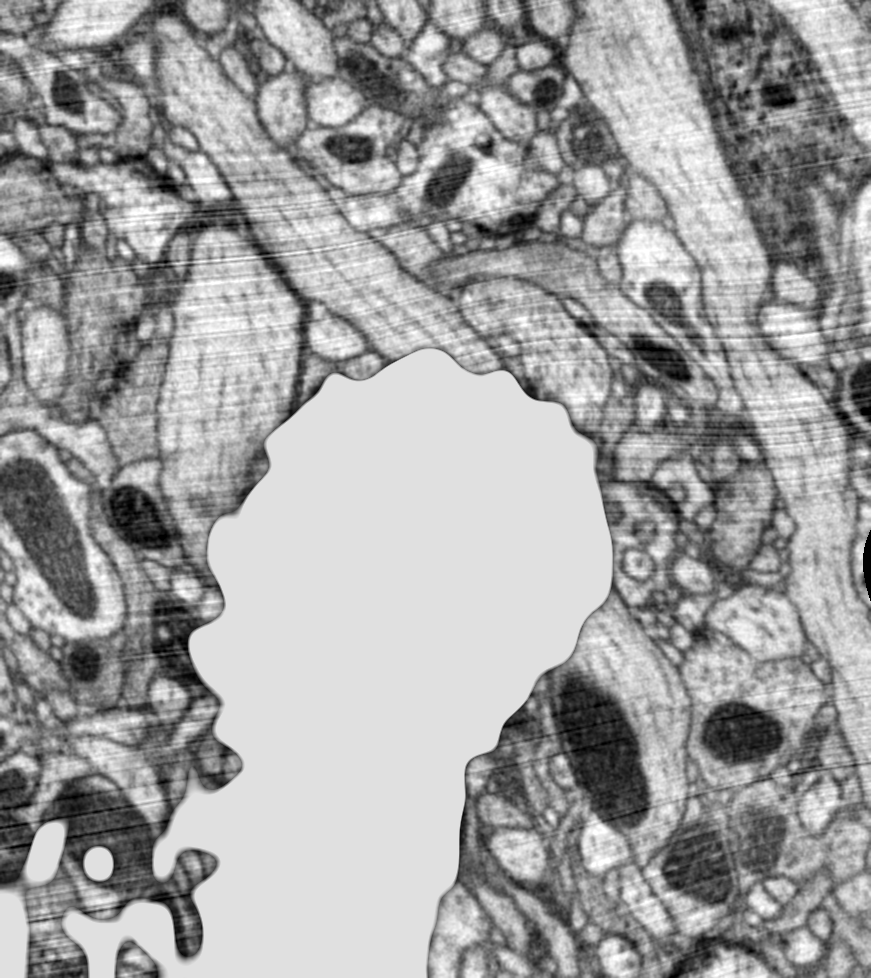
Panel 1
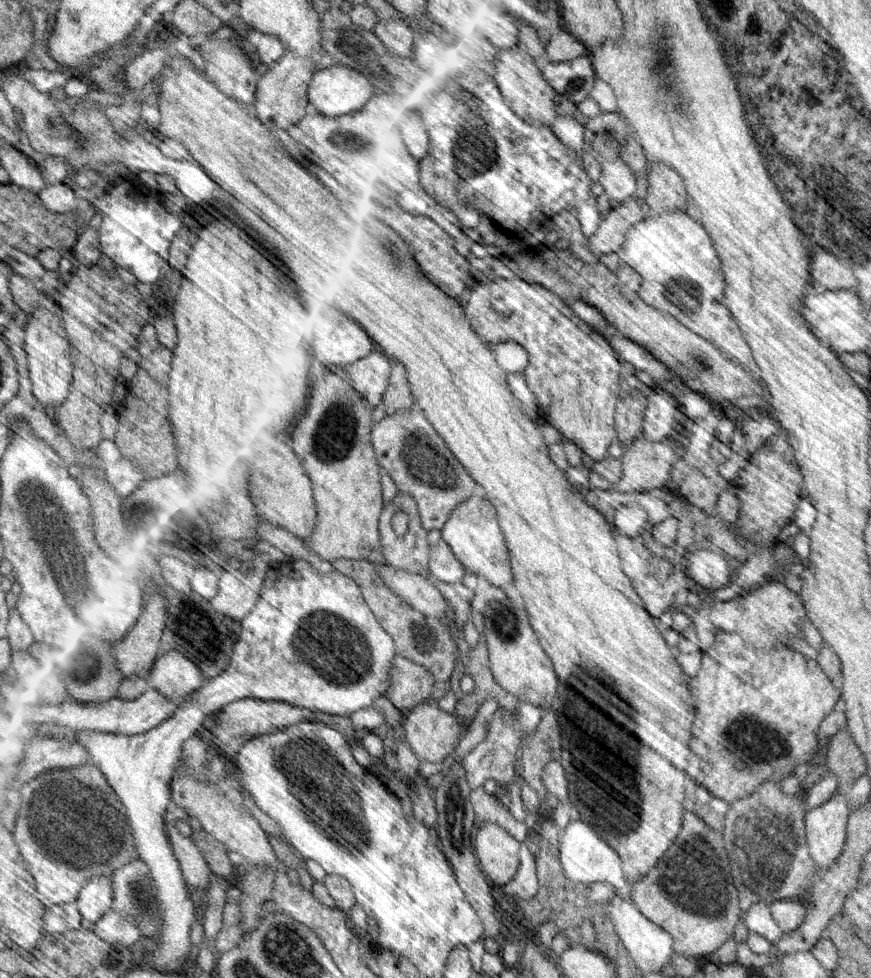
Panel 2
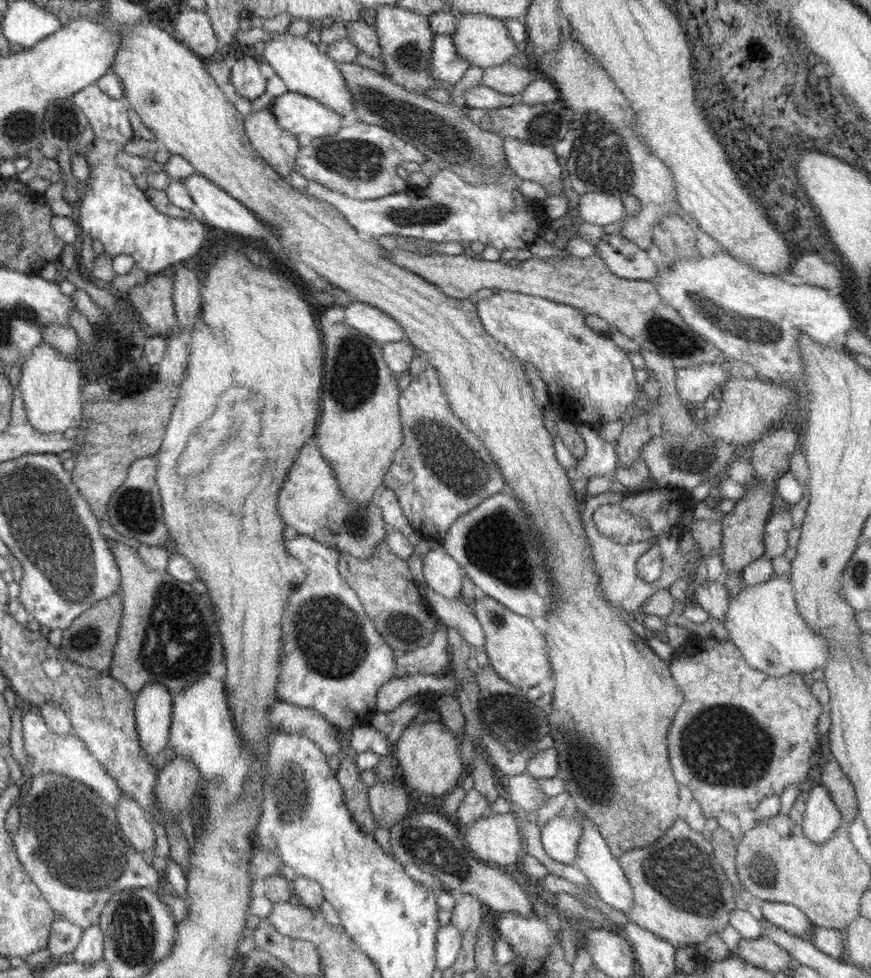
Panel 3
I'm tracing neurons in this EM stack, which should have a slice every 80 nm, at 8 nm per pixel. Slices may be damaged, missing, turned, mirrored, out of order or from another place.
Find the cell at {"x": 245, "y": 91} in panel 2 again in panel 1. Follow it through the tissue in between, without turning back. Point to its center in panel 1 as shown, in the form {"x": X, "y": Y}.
{"x": 232, "y": 61}

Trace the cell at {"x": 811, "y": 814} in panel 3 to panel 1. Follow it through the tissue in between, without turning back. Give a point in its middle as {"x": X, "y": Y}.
{"x": 818, "y": 806}

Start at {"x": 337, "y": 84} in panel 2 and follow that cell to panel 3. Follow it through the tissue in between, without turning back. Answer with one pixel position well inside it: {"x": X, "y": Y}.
{"x": 299, "y": 114}

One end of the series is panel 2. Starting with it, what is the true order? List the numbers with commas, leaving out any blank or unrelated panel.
2, 1, 3

